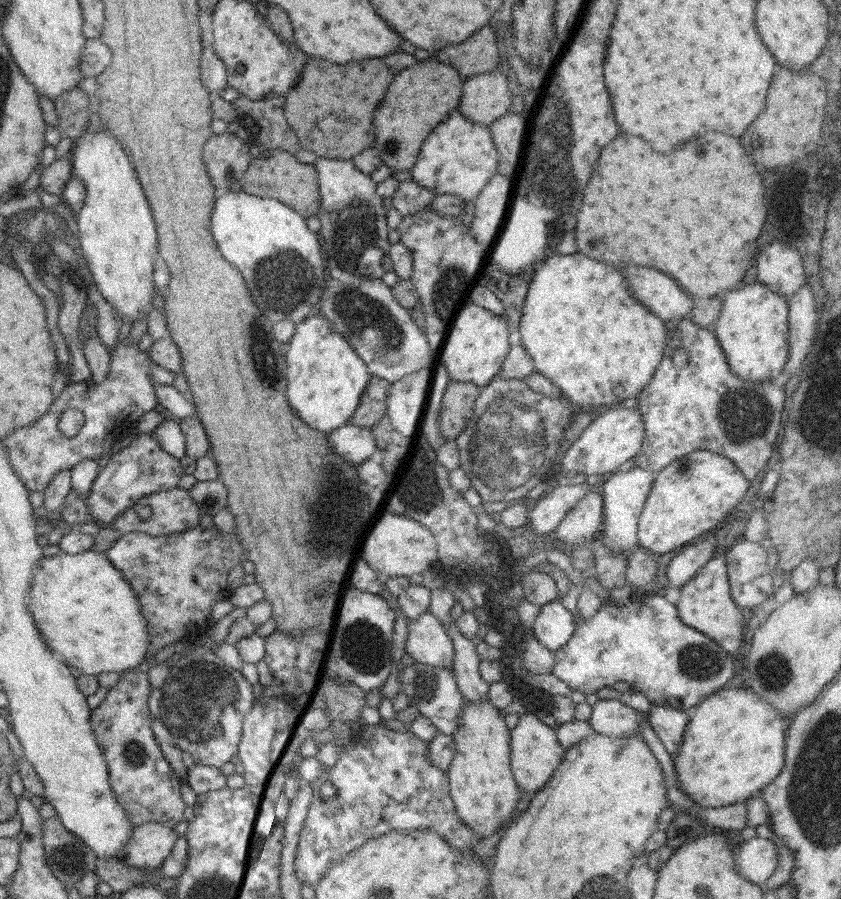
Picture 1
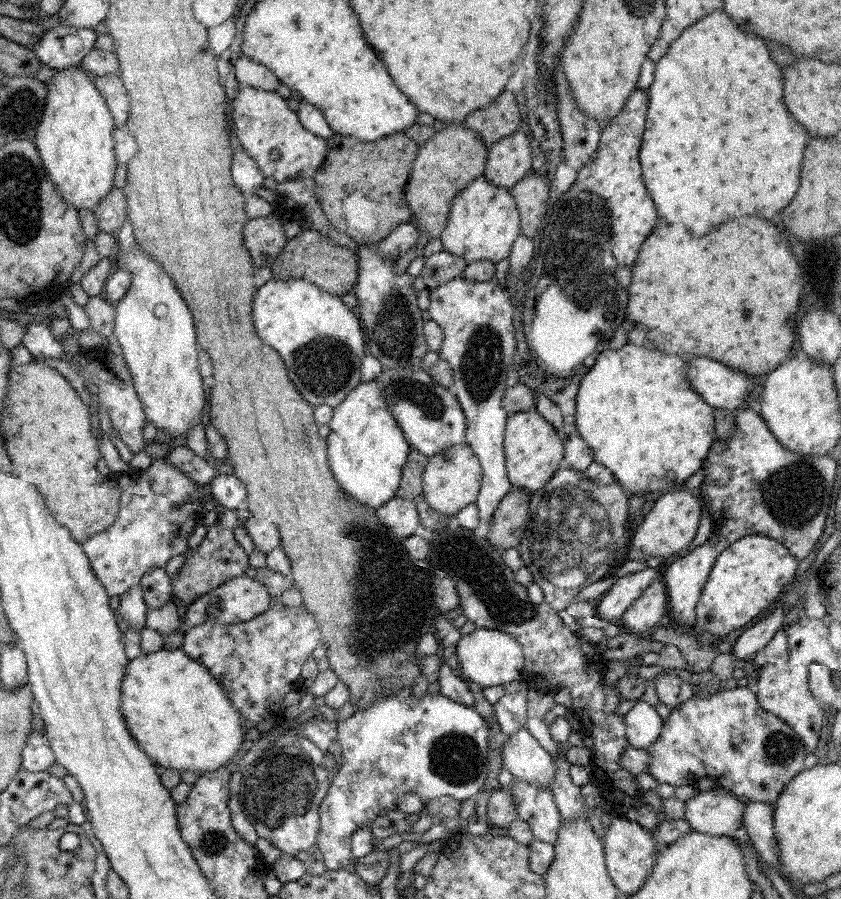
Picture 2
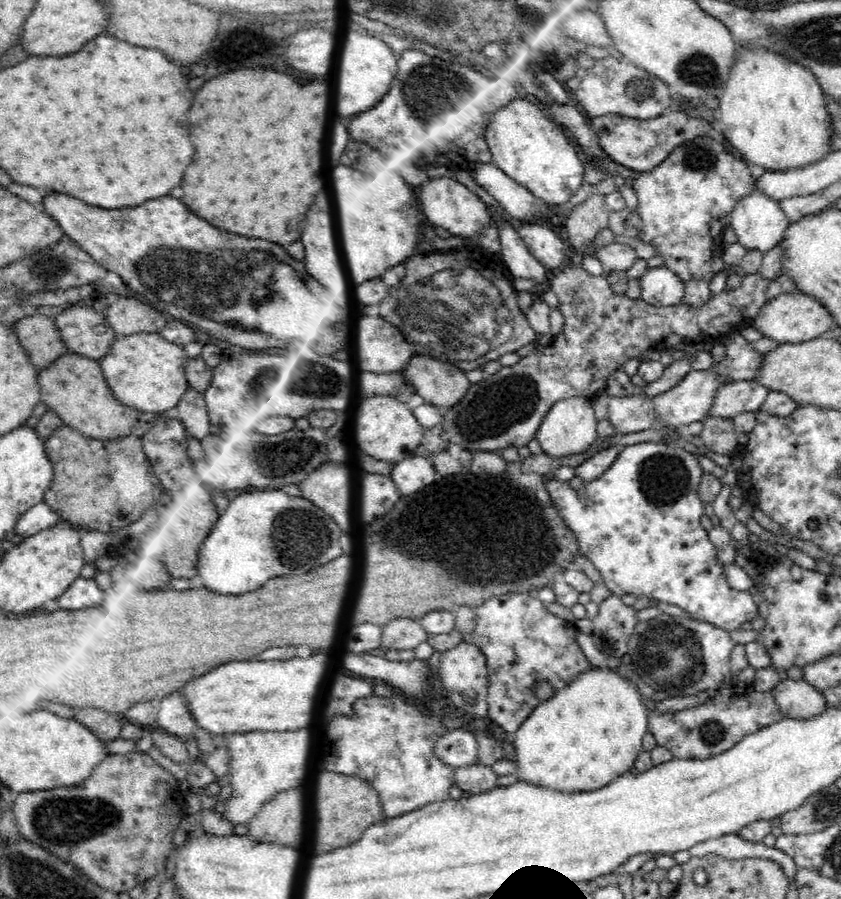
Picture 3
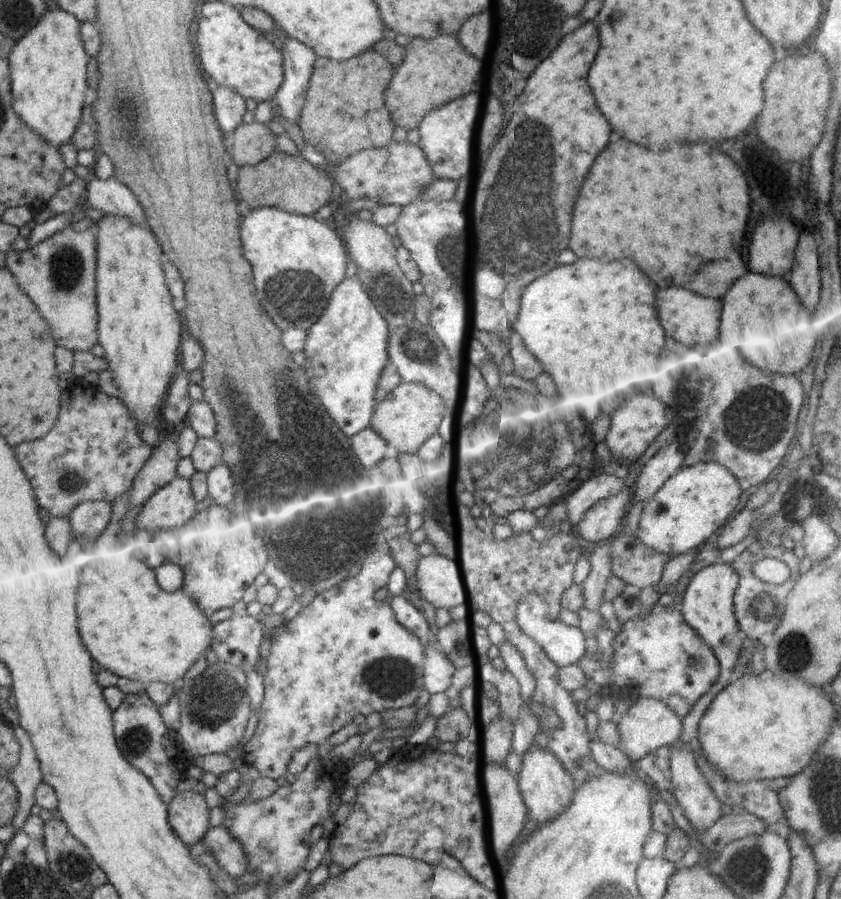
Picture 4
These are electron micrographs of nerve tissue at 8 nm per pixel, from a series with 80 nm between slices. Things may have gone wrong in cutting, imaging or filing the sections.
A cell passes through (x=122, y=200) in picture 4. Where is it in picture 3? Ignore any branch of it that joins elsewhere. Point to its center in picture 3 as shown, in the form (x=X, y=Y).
(x=174, y=716)

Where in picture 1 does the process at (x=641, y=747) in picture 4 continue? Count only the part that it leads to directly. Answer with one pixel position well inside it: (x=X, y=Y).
(x=614, y=719)

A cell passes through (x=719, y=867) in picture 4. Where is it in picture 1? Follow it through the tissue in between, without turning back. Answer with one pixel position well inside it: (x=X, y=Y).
(x=758, y=859)

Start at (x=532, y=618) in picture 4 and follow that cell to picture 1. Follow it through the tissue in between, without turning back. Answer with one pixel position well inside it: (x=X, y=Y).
(x=555, y=627)

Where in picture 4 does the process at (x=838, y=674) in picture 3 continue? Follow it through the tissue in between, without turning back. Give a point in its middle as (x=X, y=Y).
(x=218, y=841)

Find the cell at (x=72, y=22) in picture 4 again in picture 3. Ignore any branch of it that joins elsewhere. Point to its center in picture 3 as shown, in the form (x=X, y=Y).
(x=31, y=753)

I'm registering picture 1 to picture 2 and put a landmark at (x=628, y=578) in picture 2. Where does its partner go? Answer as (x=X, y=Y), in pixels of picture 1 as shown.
(x=567, y=485)

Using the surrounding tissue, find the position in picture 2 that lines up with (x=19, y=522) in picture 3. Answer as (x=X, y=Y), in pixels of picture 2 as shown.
(x=315, y=114)

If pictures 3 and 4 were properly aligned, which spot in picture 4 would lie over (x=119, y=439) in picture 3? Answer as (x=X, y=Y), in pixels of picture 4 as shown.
(x=387, y=125)

